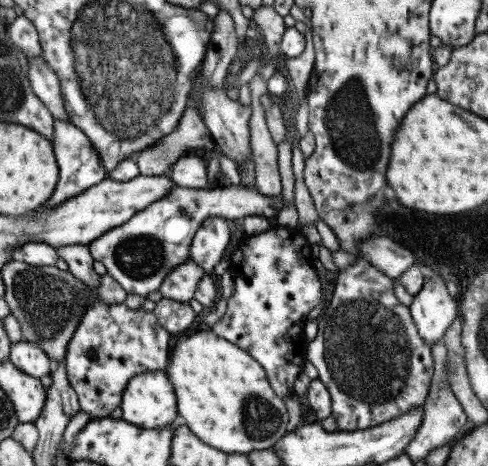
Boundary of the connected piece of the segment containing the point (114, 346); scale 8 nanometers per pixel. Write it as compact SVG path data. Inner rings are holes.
M93 298L80 317L79 325L66 345L66 376L78 397L78 406L91 418L104 418L121 403L127 382L136 375L165 369L169 357L169 336L153 312L128 308L124 302L108 304Z

